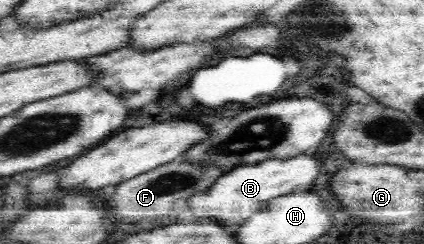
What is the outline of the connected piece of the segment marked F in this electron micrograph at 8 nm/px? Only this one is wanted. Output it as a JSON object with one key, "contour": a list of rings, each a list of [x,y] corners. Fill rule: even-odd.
{"contour":[[[173,161],[171,164],[157,166],[149,172],[143,172],[143,176],[135,176],[127,180],[125,184],[119,182],[106,200],[106,208],[109,214],[115,214],[123,222],[139,224],[143,218],[157,218],[157,216],[169,216],[171,206],[175,200],[192,198],[195,194],[209,191],[211,186],[226,172],[223,169],[215,168],[215,165],[195,165],[183,161]]]}

